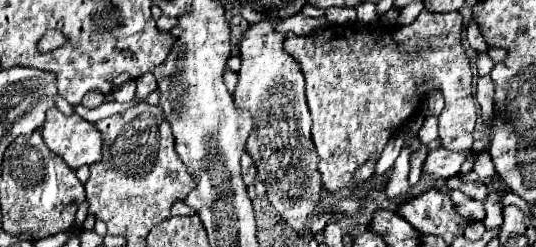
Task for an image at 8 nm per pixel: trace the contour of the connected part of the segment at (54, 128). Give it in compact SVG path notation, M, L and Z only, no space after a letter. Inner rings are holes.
M55 107L47 111L47 119L43 125L43 139L45 139L47 147L51 151L55 151L57 155L61 155L71 169L79 169L81 165L99 163L103 157L101 155L103 139L101 139L101 133L97 131L97 127L93 123L87 123L79 115L63 115Z

